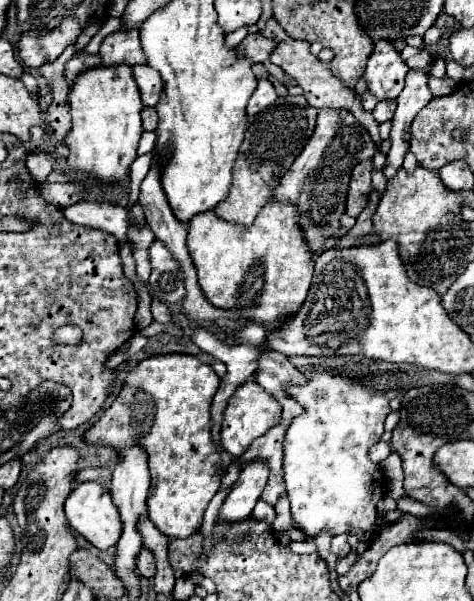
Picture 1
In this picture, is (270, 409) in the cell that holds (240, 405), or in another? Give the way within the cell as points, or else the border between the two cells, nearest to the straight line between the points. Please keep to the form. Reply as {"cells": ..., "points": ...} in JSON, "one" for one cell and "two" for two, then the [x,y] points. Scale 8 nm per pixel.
{"cells":"one","points":[[271,407]]}

